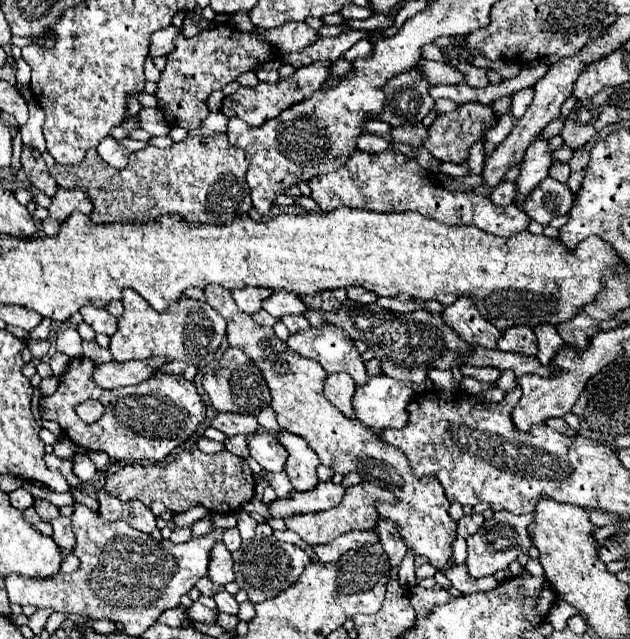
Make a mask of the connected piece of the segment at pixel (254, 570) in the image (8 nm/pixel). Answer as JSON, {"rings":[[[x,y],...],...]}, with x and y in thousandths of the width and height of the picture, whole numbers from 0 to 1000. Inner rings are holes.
{"rings":[[[432,837],[429,840],[400,840],[397,847],[384,847],[381,859],[368,865],[371,875],[371,900],[375,912],[381,915],[384,925],[390,925],[397,944],[416,944],[422,937],[435,937],[441,928],[457,922],[460,915],[470,912],[470,906],[479,900],[483,887],[492,881],[492,872],[463,850],[448,850],[438,847]]]}

